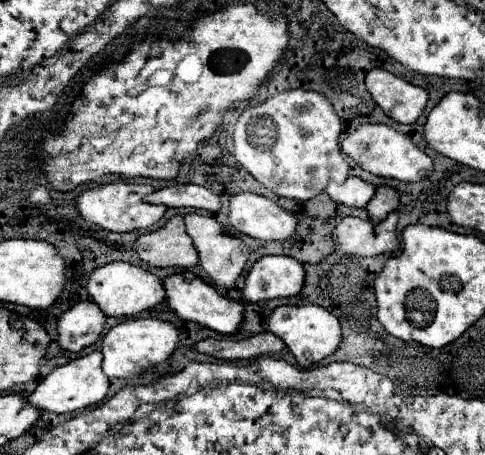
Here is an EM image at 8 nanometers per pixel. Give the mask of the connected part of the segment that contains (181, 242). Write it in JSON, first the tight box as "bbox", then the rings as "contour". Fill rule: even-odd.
{"bbox":[134,215,198,269],"contour":[[[180,215],[172,217],[164,227],[140,235],[134,249],[150,267],[190,269],[198,261],[198,253],[184,229],[184,219]]]}

